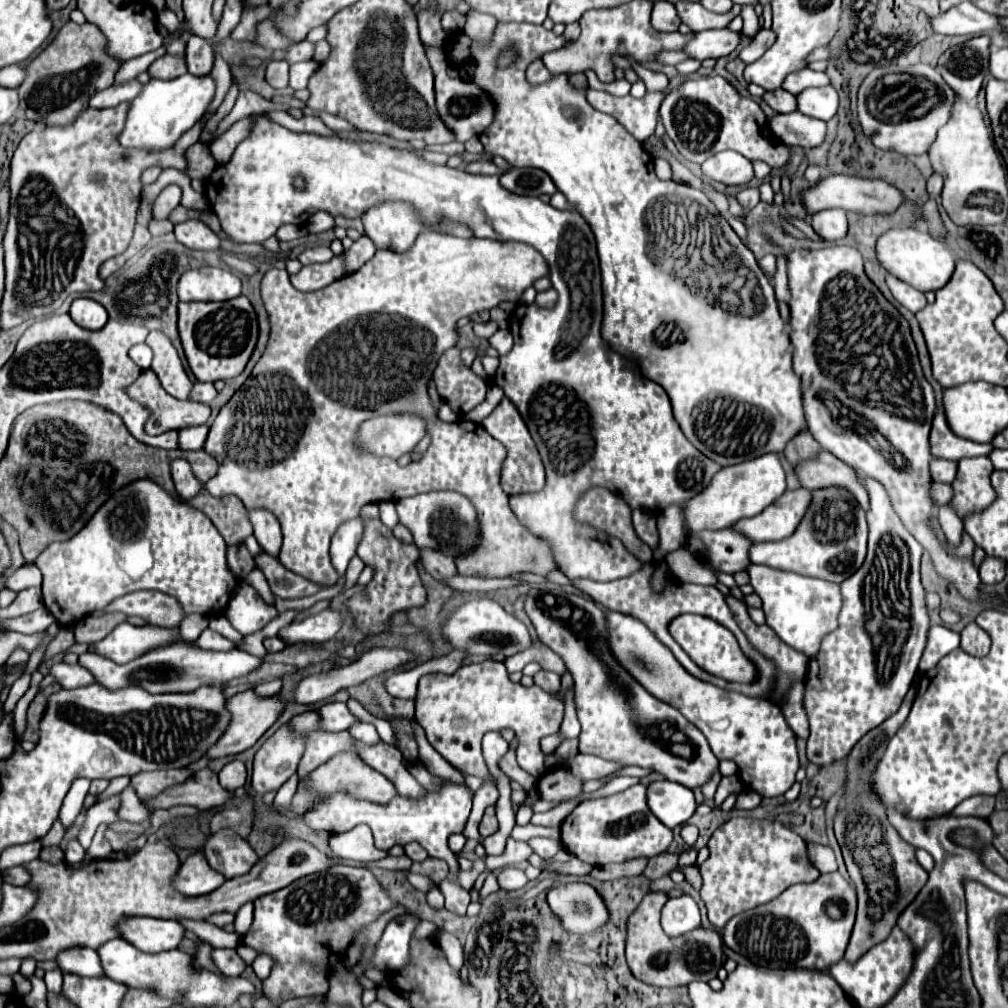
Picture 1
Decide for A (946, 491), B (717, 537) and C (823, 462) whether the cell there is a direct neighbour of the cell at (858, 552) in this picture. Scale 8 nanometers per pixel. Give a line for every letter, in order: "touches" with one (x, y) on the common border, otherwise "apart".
A: apart
B: touches (749, 551)
C: touches (842, 487)

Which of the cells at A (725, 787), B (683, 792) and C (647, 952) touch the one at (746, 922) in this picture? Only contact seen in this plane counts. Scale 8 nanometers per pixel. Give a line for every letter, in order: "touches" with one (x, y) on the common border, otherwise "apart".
A: apart
B: apart
C: touches (721, 938)

